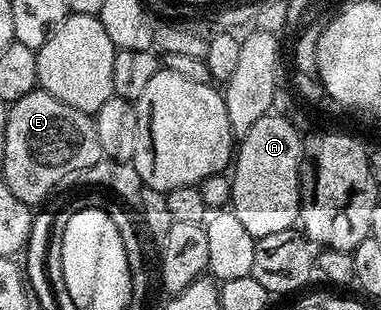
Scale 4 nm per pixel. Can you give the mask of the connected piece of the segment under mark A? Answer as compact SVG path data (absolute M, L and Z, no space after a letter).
M270 113L259 117L259 121L255 121L255 125L251 125L251 129L247 129L245 135L240 136L239 146L235 151L235 162L231 167L231 178L233 181L233 197L231 200L231 209L235 213L235 217L239 217L243 229L247 229L247 233L251 233L251 237L255 240L267 237L270 233L283 233L290 230L298 222L301 214L301 144L303 142L302 132L297 132L297 127L289 119L284 119L278 113Z

